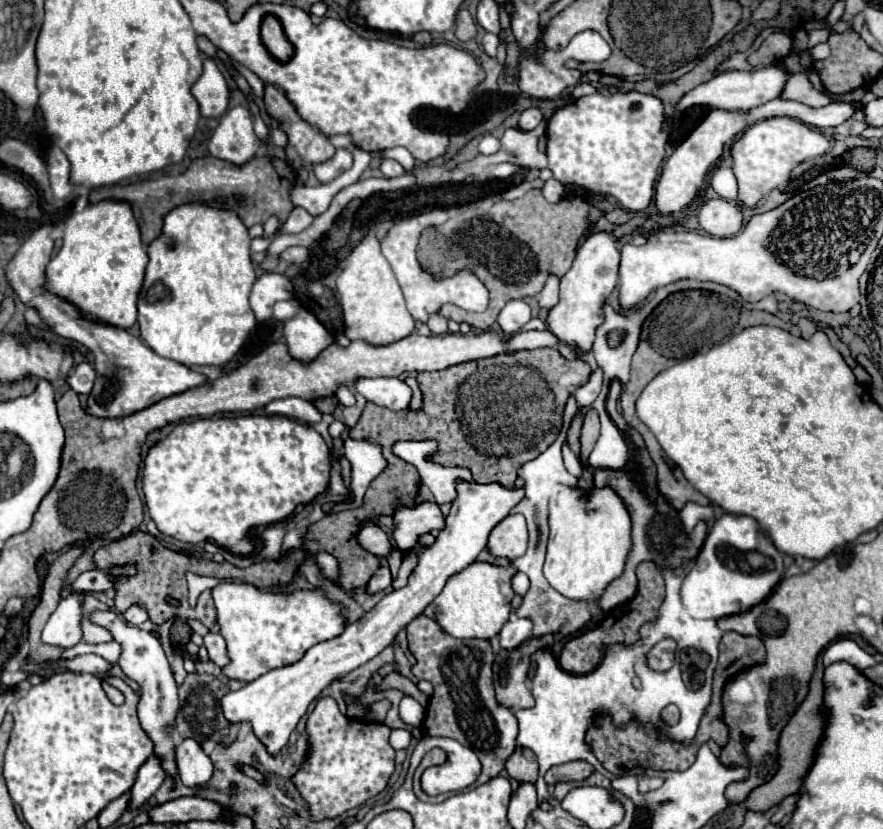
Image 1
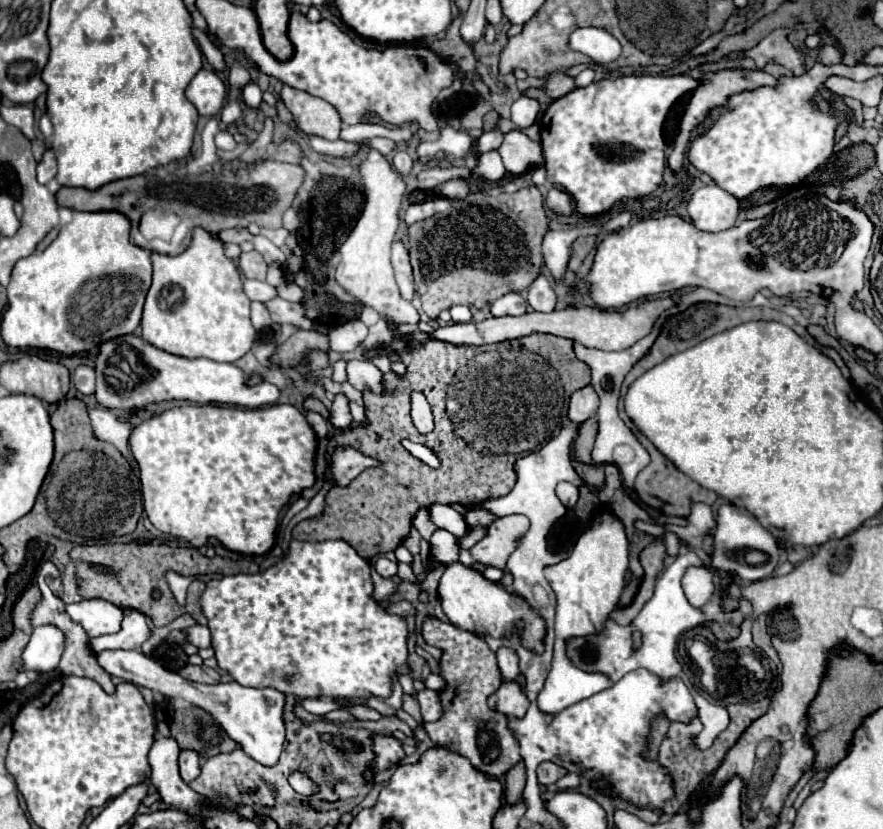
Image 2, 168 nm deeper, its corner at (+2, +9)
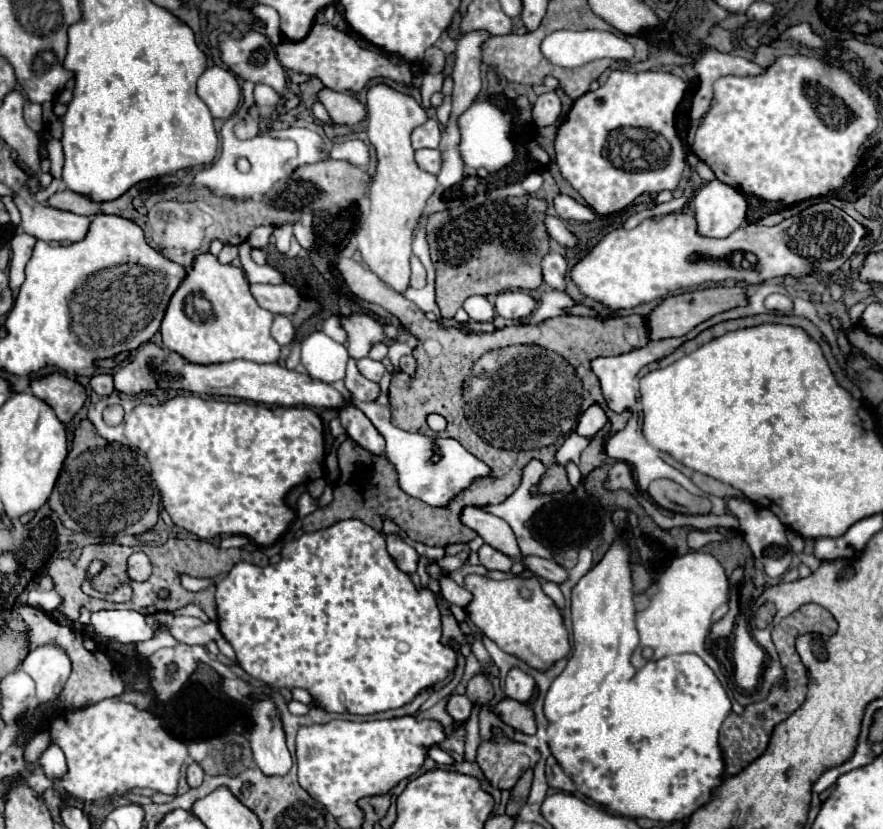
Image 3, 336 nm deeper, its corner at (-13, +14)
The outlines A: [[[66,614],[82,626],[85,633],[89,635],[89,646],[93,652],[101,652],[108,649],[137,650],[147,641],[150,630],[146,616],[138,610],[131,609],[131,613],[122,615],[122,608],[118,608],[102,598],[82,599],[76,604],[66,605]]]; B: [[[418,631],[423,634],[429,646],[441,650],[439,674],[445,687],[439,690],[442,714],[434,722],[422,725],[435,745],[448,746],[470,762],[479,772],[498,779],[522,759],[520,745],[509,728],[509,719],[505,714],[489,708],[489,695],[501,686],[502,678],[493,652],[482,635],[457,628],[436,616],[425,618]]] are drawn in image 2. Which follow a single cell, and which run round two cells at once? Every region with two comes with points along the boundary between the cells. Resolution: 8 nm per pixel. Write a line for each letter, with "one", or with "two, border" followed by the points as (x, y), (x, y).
A: two, border (123, 616), (117, 631), (102, 633), (90, 638)
B: one

